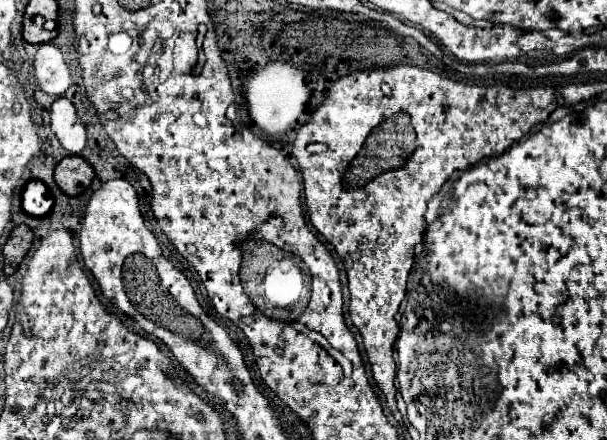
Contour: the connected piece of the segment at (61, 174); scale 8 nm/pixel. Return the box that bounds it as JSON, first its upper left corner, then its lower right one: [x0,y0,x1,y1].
[55,155,93,197]

